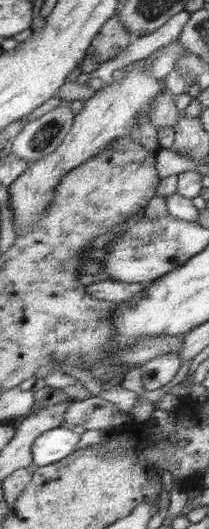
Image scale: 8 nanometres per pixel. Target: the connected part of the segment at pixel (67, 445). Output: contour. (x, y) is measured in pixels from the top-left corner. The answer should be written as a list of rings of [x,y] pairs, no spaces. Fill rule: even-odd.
[[[57,427],[42,432],[32,444],[31,452],[35,466],[45,467],[68,458],[80,441],[80,434],[68,427]]]

